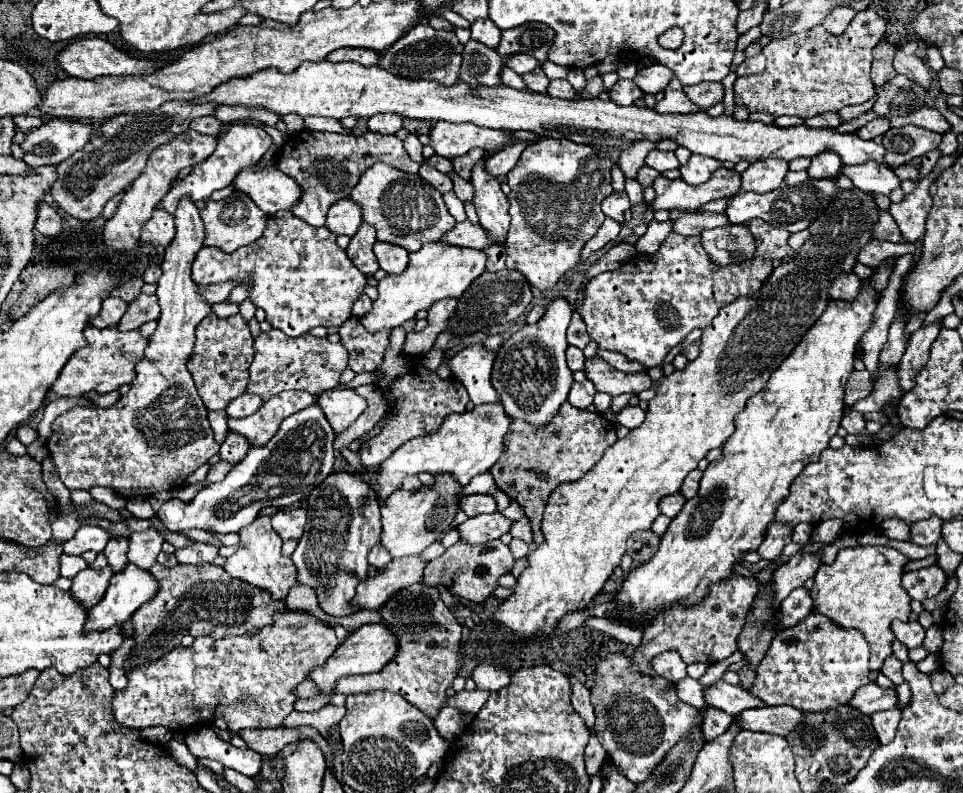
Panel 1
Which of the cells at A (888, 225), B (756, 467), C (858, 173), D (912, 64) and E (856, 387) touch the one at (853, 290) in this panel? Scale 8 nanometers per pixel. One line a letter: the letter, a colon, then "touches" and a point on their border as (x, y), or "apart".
A: apart
B: touches (852, 299)
C: apart
D: apart
E: apart

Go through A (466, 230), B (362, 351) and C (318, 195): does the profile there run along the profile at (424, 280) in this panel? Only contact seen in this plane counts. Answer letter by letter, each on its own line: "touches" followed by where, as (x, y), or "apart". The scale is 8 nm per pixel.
A: touches (459, 246)
B: touches (370, 331)
C: apart

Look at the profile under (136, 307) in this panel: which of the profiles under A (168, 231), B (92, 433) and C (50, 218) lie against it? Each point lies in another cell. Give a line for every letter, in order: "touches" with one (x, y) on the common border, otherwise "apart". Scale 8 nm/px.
A: apart
B: touches (158, 306)
C: apart

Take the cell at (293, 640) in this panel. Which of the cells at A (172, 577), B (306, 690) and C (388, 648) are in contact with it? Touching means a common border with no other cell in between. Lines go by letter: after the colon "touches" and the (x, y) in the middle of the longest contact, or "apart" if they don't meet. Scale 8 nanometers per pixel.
A: touches (233, 635)
B: touches (296, 685)
C: touches (325, 662)

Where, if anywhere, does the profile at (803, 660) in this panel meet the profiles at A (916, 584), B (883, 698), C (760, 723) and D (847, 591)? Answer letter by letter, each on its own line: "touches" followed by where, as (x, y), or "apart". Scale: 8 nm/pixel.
A: apart
B: touches (856, 691)
C: touches (785, 704)
D: touches (849, 627)

